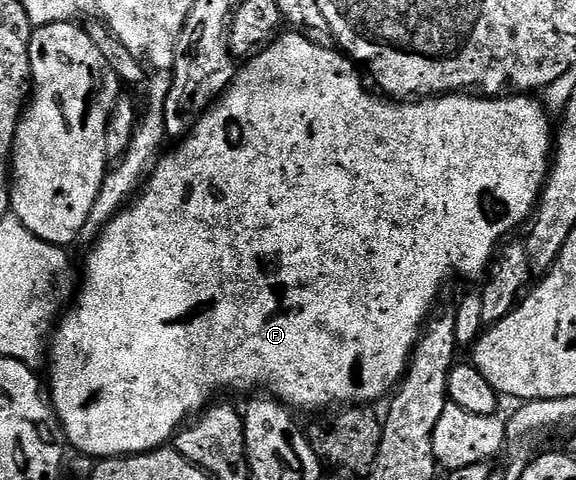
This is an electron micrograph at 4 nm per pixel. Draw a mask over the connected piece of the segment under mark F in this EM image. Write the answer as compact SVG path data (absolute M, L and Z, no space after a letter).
M287 33L287 34L288 34L288 35L284 35L284 34L281 34L281 35L280 35L280 36L279 36L279 37L277 37L277 38L275 38L275 39L273 39L273 40L272 40L272 42L271 42L271 43L269 43L269 44L267 44L267 46L265 46L265 47L264 47L264 48L263 48L263 49L261 49L261 50L259 50L259 51L257 51L257 52L255 52L255 54L253 54L253 55L252 55L252 56L251 56L251 58L249 58L249 59L248 59L248 60L247 60L247 62L245 62L245 63L248 63L248 62L249 62L249 63L248 63L248 64L246 64L246 65L245 65L245 67L244 67L244 68L242 68L242 69L241 69L241 71L240 71L240 68L239 68L239 70L237 70L237 71L236 71L236 72L235 72L235 74L233 74L233 77L232 77L232 83L231 83L231 85L230 85L230 86L229 86L229 87L228 87L228 89L227 89L227 91L225 91L225 92L224 92L224 94L223 94L223 95L221 95L221 96L220 96L220 98L219 98L219 99L217 99L217 100L216 100L216 102L215 102L215 103L213 103L213 104L212 104L212 106L211 106L211 107L209 107L209 108L208 108L208 110L207 110L207 111L205 111L205 112L204 112L204 114L203 114L203 115L201 115L201 116L200 116L200 119L199 119L199 120L198 120L198 122L196 122L196 126L195 126L195 127L193 127L193 128L192 128L192 130L191 130L191 131L189 131L189 132L188 132L188 134L187 134L187 135L185 135L185 136L183 136L183 138L181 138L181 139L180 139L180 140L179 140L179 143L180 143L180 147L176 147L176 148L174 148L174 149L173 149L173 151L168 151L168 150L165 150L165 151L164 151L164 152L163 152L163 154L161 154L161 155L160 155L160 156L159 156L159 158L157 158L157 159L156 159L156 161L155 161L155 164L154 164L154 166L153 166L153 167L152 167L152 168L151 168L151 171L150 171L150 174L149 174L149 175L148 175L148 176L147 176L147 178L145 178L145 179L144 179L144 180L143 180L143 183L142 183L142 190L141 190L141 191L140 191L140 192L139 192L139 194L137 194L137 195L136 195L136 196L135 196L135 198L133 198L133 199L132 199L132 200L131 200L131 202L129 202L129 203L128 203L128 204L127 204L127 205L125 205L125 206L123 206L123 207L121 207L121 209L120 209L120 210L119 210L119 211L118 211L118 212L116 212L116 215L115 215L115 216L113 216L113 218L112 218L112 219L111 219L111 220L109 220L109 222L108 222L108 223L107 223L107 224L105 224L105 226L104 226L104 228L103 228L103 230L102 230L102 232L101 232L101 233L100 233L100 234L99 234L99 236L98 236L98 238L97 238L97 239L96 239L96 240L95 240L95 243L94 243L94 246L93 246L93 247L92 247L92 248L94 248L94 247L96 247L96 248L94 248L94 249L93 249L93 251L92 251L92 252L90 252L90 253L89 253L89 255L88 255L88 264L86 264L86 265L85 265L85 267L84 267L84 284L82 284L82 285L81 285L81 287L80 287L80 284L79 284L79 287L78 287L78 294L77 294L77 295L76 295L76 296L75 296L75 299L74 299L74 304L75 304L75 303L76 303L76 307L72 307L72 306L69 306L69 307L68 307L68 308L67 308L67 311L66 311L66 314L65 314L65 315L64 315L64 316L63 316L63 318L61 318L61 319L60 319L60 320L59 320L59 323L58 323L58 326L57 326L57 327L56 327L56 328L55 328L55 331L54 331L54 334L53 334L53 335L52 335L52 336L51 336L51 339L50 339L50 361L51 361L51 357L52 357L52 376L50 376L50 377L49 377L49 379L46 379L46 387L47 387L47 390L48 390L48 391L49 391L49 392L50 392L50 402L51 402L51 404L52 404L52 408L54 408L54 409L55 409L55 411L56 411L56 415L57 415L57 417L59 417L59 419L60 419L60 427L61 427L61 428L62 428L62 429L63 429L63 431L64 431L64 437L65 437L65 440L66 440L66 443L67 443L67 446L68 446L68 447L69 447L69 448L72 448L72 447L77 447L77 449L78 449L78 450L80 450L80 451L81 451L81 453L82 453L82 454L84 454L84 455L93 455L93 457L94 457L94 458L93 458L93 460L96 460L96 461L99 461L99 460L102 460L102 459L115 459L115 458L117 458L117 457L123 457L123 456L126 456L126 455L147 455L147 454L148 454L148 452L150 452L150 451L155 451L155 450L156 450L156 448L157 448L157 447L162 447L162 446L165 446L165 444L167 444L167 443L168 443L168 442L169 442L169 440L171 440L171 439L172 439L172 438L173 438L173 436L175 436L175 434L176 434L176 432L177 432L177 431L179 431L179 430L180 430L180 428L181 428L181 426L182 426L182 425L184 425L184 424L187 424L187 423L188 423L188 422L189 422L189 420L191 420L191 419L192 419L192 418L193 418L193 417L195 417L195 416L197 416L197 415L199 415L199 414L200 414L200 412L201 412L201 411L203 411L203 410L204 410L204 408L205 408L205 407L207 407L207 406L209 406L209 404L211 404L211 403L212 403L212 402L213 402L213 400L215 400L215 399L216 399L216 398L217 398L217 396L219 396L219 395L216 395L216 394L218 394L218 393L219 393L219 391L252 391L252 390L253 390L253 391L252 391L252 392L255 392L255 391L256 391L256 390L257 390L257 389L263 389L263 390L264 390L264 391L265 391L265 392L267 392L267 394L268 394L268 395L269 395L269 396L272 396L272 397L275 397L275 398L277 398L277 399L279 399L279 400L280 400L280 402L281 402L281 403L283 403L283 404L285 404L285 405L287 405L287 406L288 406L288 407L289 407L289 408L292 408L292 409L295 409L295 410L296 410L296 411L297 411L297 412L299 412L299 411L298 411L298 410L300 410L300 411L320 411L320 410L322 410L322 409L323 409L323 407L332 407L332 406L333 406L333 407L332 407L332 408L335 408L335 407L336 407L336 406L337 406L337 405L356 405L356 404L360 404L360 405L372 405L372 404L375 404L375 402L374 402L374 401L375 401L375 399L380 399L380 398L382 398L382 397L383 397L383 395L384 395L384 394L386 394L386 395L385 395L385 396L387 396L387 395L388 395L388 394L389 394L389 392L391 392L391 391L392 391L392 390L393 390L393 388L395 388L395 387L396 387L396 386L397 386L397 384L399 384L399 382L400 382L400 380L401 380L401 379L403 379L403 377L404 377L404 373L405 373L405 371L407 371L407 370L408 370L408 361L409 361L409 359L411 359L411 358L412 358L412 350L413 350L413 349L415 349L415 348L416 348L416 342L417 342L417 341L419 341L419 340L420 340L420 333L421 333L421 331L423 331L423 329L424 329L424 325L425 325L425 322L426 322L426 320L427 320L427 319L428 319L428 318L429 318L429 316L431 316L431 315L432 315L432 314L433 314L433 311L434 311L434 308L435 308L435 307L436 307L436 306L437 306L437 304L436 304L436 305L435 305L435 303L436 303L436 298L438 298L438 297L439 297L439 295L440 295L440 290L442 290L442 289L443 289L443 287L444 287L444 282L446 282L446 281L447 281L447 279L448 279L448 278L450 278L450 277L451 277L451 275L465 275L465 277L466 277L466 278L468 278L468 279L476 279L476 278L478 278L478 277L479 277L479 275L480 275L480 274L481 274L481 276L483 276L483 275L484 275L484 274L485 274L485 272L487 272L487 271L488 271L488 270L489 270L489 267L490 267L490 266L492 266L492 263L493 263L493 260L494 260L494 259L495 259L495 258L496 258L496 256L497 256L497 252L498 252L498 251L500 251L500 249L501 249L501 247L502 247L502 244L503 244L503 243L504 243L504 242L505 242L505 240L507 240L507 239L508 239L508 238L509 238L509 236L507 236L507 235L508 235L508 234L510 234L510 233L511 233L511 231L516 231L516 230L518 230L518 229L519 229L519 227L520 227L520 226L522 226L522 225L523 225L523 223L524 223L524 222L525 222L525 223L524 223L524 226L525 226L525 224L527 224L527 223L528 223L528 222L529 222L529 220L531 220L531 219L532 219L532 218L533 218L533 215L534 215L534 212L535 212L535 209L536 209L536 204L537 204L537 203L539 203L539 202L540 202L540 192L541 192L541 191L543 191L543 189L544 189L544 181L545 181L545 179L547 179L547 178L548 178L548 169L549 169L549 166L550 166L550 156L551 156L551 155L552 155L552 154L553 154L553 151L554 151L554 123L551 123L551 121L550 121L550 120L548 120L548 115L549 115L549 112L548 112L548 111L547 111L547 110L546 110L546 108L545 108L545 106L544 106L544 104L543 104L543 102L541 102L541 100L540 100L540 99L539 99L539 98L536 98L536 97L533 97L533 96L532 96L532 95L531 95L531 94L528 94L528 93L508 93L508 94L505 94L505 95L504 95L504 96L503 96L503 97L481 97L481 96L480 96L480 95L479 95L479 94L476 94L476 93L453 93L453 94L450 94L450 95L442 95L442 96L439 96L439 97L424 97L424 98L421 98L421 99L420 99L420 100L419 100L419 101L389 101L389 100L388 100L388 99L387 99L387 98L384 98L384 97L381 97L381 96L380 96L380 95L379 95L379 94L376 94L376 95L377 95L377 96L376 96L376 95L371 95L371 93L370 93L370 92L368 92L368 87L367 87L367 85L366 85L366 84L364 84L364 79L365 79L365 76L364 76L364 75L363 75L363 74L361 74L361 72L360 72L360 71L359 71L359 70L358 70L358 67L357 67L357 64L356 64L356 63L355 63L355 62L353 62L353 60L351 60L351 59L349 59L349 58L348 58L348 56L347 56L347 55L345 55L345 54L344 54L344 52L343 52L343 51L341 51L341 50L339 50L339 49L333 49L333 48L332 48L332 47L331 47L331 46L328 46L328 45L325 45L325 44L322 44L322 43L315 43L315 42L314 42L314 40L313 40L313 39L307 39L307 37L306 37L306 36L305 36L305 35L301 35L301 34L299 34L299 33Z

